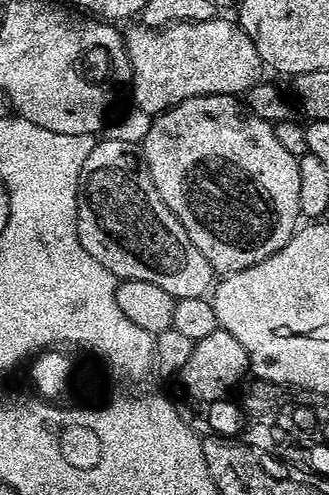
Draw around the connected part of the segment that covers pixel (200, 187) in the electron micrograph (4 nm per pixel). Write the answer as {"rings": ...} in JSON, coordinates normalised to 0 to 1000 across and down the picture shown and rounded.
{"rings":[[[620,192],[617,196],[581,196],[568,204],[532,210],[529,216],[511,216],[486,232],[468,238],[462,253],[447,267],[441,283],[426,291],[426,311],[435,315],[435,327],[453,345],[459,366],[508,422],[532,430],[532,438],[568,463],[568,479],[581,479],[581,495],[629,519],[629,527],[644,535],[650,549],[693,552],[699,547],[736,547],[763,535],[787,535],[812,519],[848,511],[872,487],[909,465],[909,448],[918,440],[909,422],[909,333],[906,315],[872,309],[860,293],[848,293],[848,277],[836,277],[830,251],[815,248],[799,236],[787,236],[760,220],[723,194],[714,192]]]}

